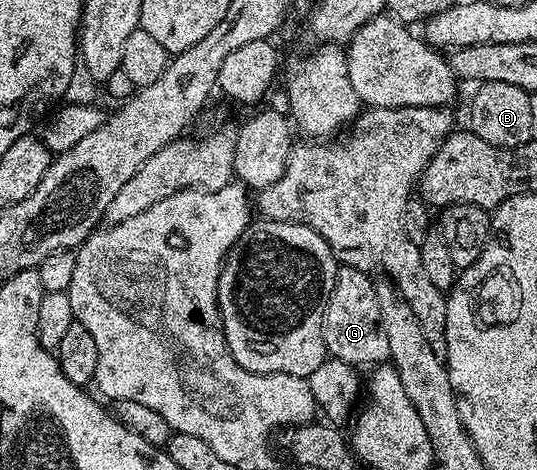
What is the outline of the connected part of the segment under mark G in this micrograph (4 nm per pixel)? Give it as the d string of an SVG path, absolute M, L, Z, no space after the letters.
M344 264L337 269L336 283L324 306L324 349L337 362L348 362L357 368L372 368L389 361L390 340L386 340L386 324L382 324L376 282L363 272L356 264Z

